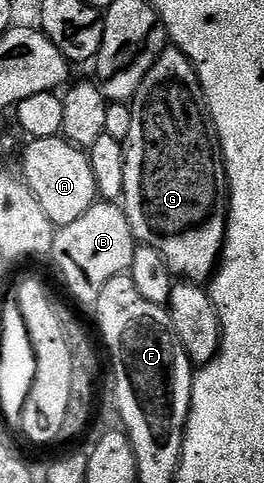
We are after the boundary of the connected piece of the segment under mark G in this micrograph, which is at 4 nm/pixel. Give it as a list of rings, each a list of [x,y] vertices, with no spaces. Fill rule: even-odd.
[[[166,46],[159,54],[159,58],[151,66],[151,70],[145,75],[145,81],[139,86],[136,96],[132,101],[133,117],[131,118],[131,134],[123,141],[125,150],[125,173],[123,174],[123,207],[125,217],[133,231],[133,238],[138,244],[146,244],[159,254],[163,254],[165,261],[169,263],[170,270],[178,277],[194,282],[205,282],[214,275],[219,261],[223,255],[225,246],[225,230],[229,223],[229,175],[225,169],[225,156],[221,153],[221,139],[217,136],[217,130],[213,127],[209,115],[209,105],[205,102],[205,91],[197,77],[197,71],[189,58],[180,50],[172,46]]]

